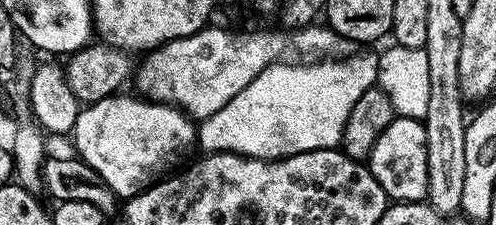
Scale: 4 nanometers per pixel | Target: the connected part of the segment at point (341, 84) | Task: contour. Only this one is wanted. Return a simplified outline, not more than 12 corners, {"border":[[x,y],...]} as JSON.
{"border":[[424,52],[266,67],[198,124],[207,153],[338,148],[376,83],[428,112]]}

